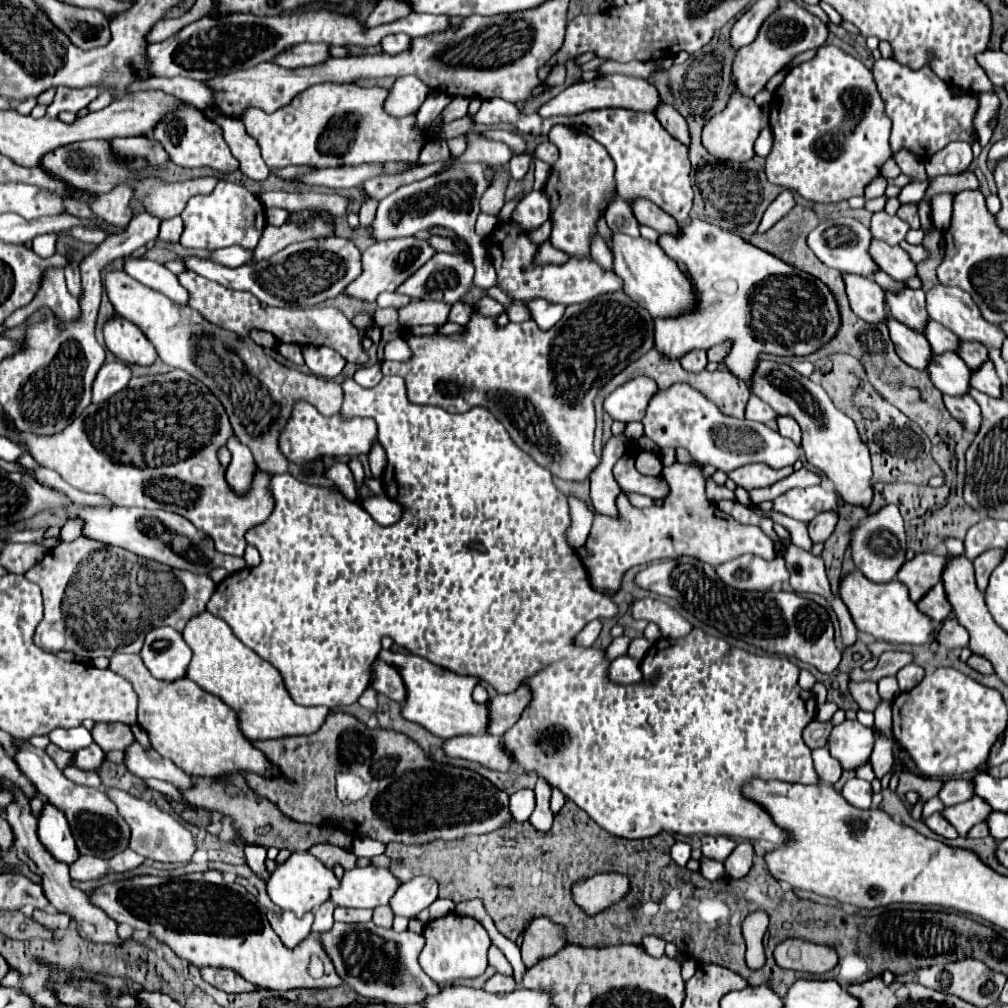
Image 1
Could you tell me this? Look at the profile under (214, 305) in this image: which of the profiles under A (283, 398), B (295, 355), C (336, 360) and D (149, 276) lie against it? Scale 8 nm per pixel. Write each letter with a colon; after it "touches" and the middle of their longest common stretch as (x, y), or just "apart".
A: touches (214, 324)
B: touches (290, 343)
C: touches (327, 346)
D: touches (185, 288)

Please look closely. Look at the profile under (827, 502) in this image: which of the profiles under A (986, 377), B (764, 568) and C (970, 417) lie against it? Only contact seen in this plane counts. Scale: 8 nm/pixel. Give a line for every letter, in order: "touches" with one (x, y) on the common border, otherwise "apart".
A: apart
B: apart
C: apart

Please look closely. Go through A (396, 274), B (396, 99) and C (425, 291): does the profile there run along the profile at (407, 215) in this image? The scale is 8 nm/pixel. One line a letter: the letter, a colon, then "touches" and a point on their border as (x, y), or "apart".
A: touches (394, 237)
B: apart
C: touches (474, 274)

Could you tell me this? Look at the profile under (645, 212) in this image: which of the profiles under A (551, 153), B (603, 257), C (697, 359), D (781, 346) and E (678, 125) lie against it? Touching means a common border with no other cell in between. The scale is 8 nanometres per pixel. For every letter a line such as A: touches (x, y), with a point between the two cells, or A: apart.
A: apart
B: apart
C: apart
D: touches (672, 234)
E: apart

